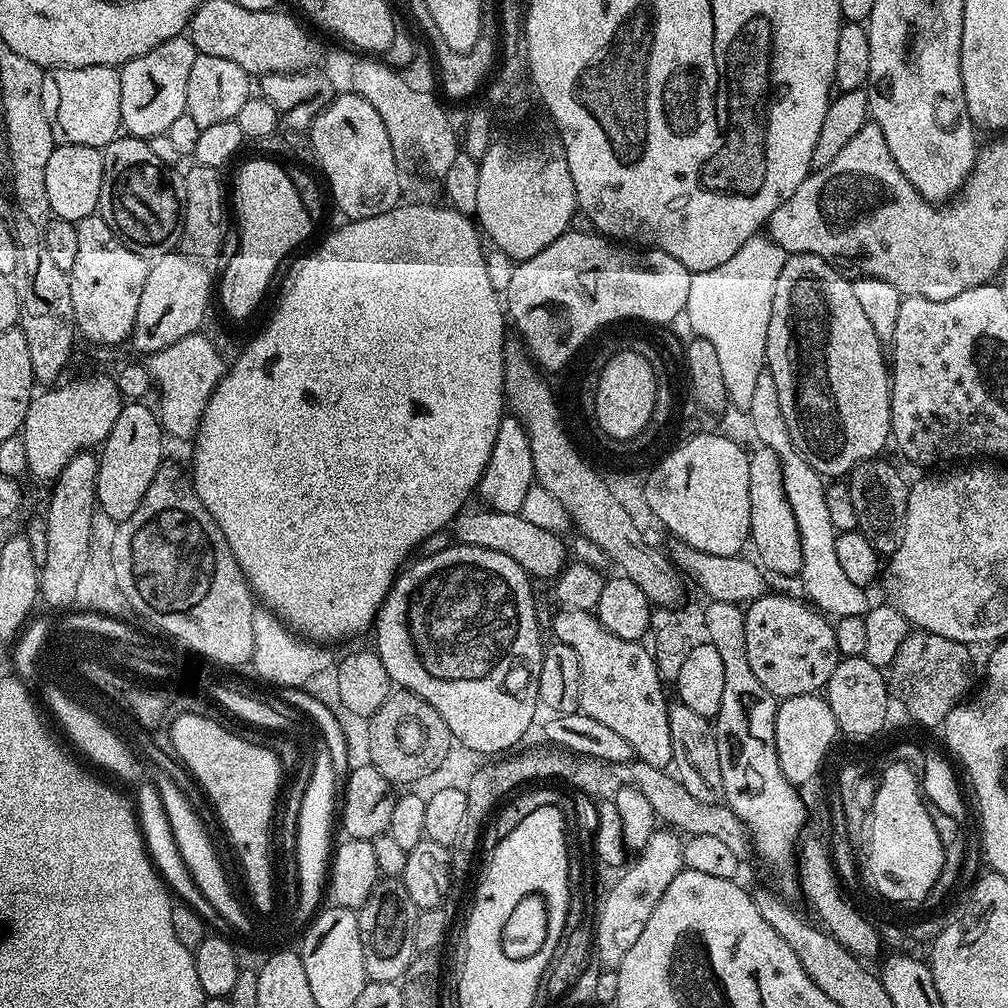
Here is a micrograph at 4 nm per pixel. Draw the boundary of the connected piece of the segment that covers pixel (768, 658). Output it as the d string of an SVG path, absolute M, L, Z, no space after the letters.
M772 595L759 596L744 608L750 670L754 670L758 682L777 698L819 693L842 659L834 638L833 621L803 599Z

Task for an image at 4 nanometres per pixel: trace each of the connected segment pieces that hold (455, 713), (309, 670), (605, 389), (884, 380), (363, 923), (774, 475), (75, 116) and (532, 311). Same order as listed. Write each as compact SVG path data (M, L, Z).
M456 542L446 550L430 552L421 555L421 557L417 564L409 563L397 575L388 596L384 599L384 604L376 613L374 651L380 656L383 666L386 666L386 673L389 674L389 678L397 689L418 694L418 698L430 702L430 706L434 706L434 710L438 710L438 714L442 714L442 722L446 722L446 726L450 726L453 741L460 743L461 740L472 752L507 753L512 750L507 750L507 748L514 747L527 734L528 727L531 726L532 719L536 716L536 708L538 709L540 704L538 678L542 670L542 658L546 644L538 630L538 618L536 617L538 601L532 597L531 583L533 581L513 558L506 557L505 554L498 553L497 550L483 549L482 546Z
M260 606L253 609L253 631L255 654L251 665L255 672L266 682L274 684L276 688L304 688L307 687L320 673L333 667L334 657L325 645L299 638L287 628L275 613Z
M616 350L603 366L597 382L596 422L612 439L628 440L642 434L656 409L656 370L637 352Z
M798 252L787 257L778 284L774 291L773 309L770 312L769 330L765 344L766 370L774 378L774 386L778 386L778 403L782 406L782 418L786 418L786 430L790 430L790 438L794 446L810 462L814 471L825 478L844 478L867 460L875 460L887 444L892 434L892 381L890 364L886 359L885 345L880 343L878 334L874 334L873 324L866 319L858 298L854 295L854 283L845 273L827 264L814 254Z
M400 878L377 879L370 898L358 909L356 921L362 938L362 962L366 962L369 980L396 982L403 977L410 962L418 955L414 942L414 926L418 909Z
M764 445L751 451L750 466L750 542L755 546L755 555L761 567L782 576L799 575L802 566L801 534L794 519L794 512L786 498L785 483L782 482L782 464L778 454Z
M115 67L49 68L42 78L42 110L46 114L46 122L50 122L50 134L56 144L77 144L101 150L107 148L111 140L117 139L122 128L121 102L120 74Z
M571 230L550 242L546 250L538 250L534 258L519 261L513 268L516 269L508 280L508 296L506 292L507 315L511 323L512 320L515 323L515 331L524 331L541 363L549 367L566 360L586 336L595 337L599 328L615 320L649 320L652 326L671 325L671 320L685 311L693 276L689 268L678 262L678 258L670 258L670 254L657 248L633 250L596 232L580 234Z

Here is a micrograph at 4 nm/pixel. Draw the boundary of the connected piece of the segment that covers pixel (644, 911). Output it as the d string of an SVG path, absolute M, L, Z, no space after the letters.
M657 830L653 834L650 842L646 842L646 846L639 849L638 856L640 856L640 860L634 861L633 864L631 861L617 875L621 876L613 882L612 889L604 896L604 901L602 899L599 901L594 913L594 952L596 948L605 969L619 969L622 958L626 958L630 946L634 946L634 942L638 942L638 938L642 935L642 930L646 930L646 922L650 922L650 914L654 914L654 906L658 906L658 902L662 902L662 894L666 894L666 886L670 886L670 882L674 882L674 878L679 872L683 872L685 869L684 845L681 837L673 831L666 831L668 832Z

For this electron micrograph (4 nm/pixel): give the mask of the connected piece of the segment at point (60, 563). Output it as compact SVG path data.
M80 452L66 464L56 477L54 490L48 504L47 512L44 512L46 521L46 558L40 565L40 598L52 608L66 610L74 606L77 583L81 579L81 573L85 569L89 554L90 532L92 518L98 505L96 502L96 480L99 459L90 452Z

